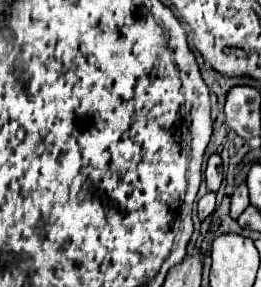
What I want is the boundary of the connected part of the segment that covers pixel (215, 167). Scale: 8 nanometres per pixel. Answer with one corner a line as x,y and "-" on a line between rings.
215,153
209,157
207,161
207,169
205,169
205,183
207,183
207,191
217,191
223,179
223,167
221,167
221,157

